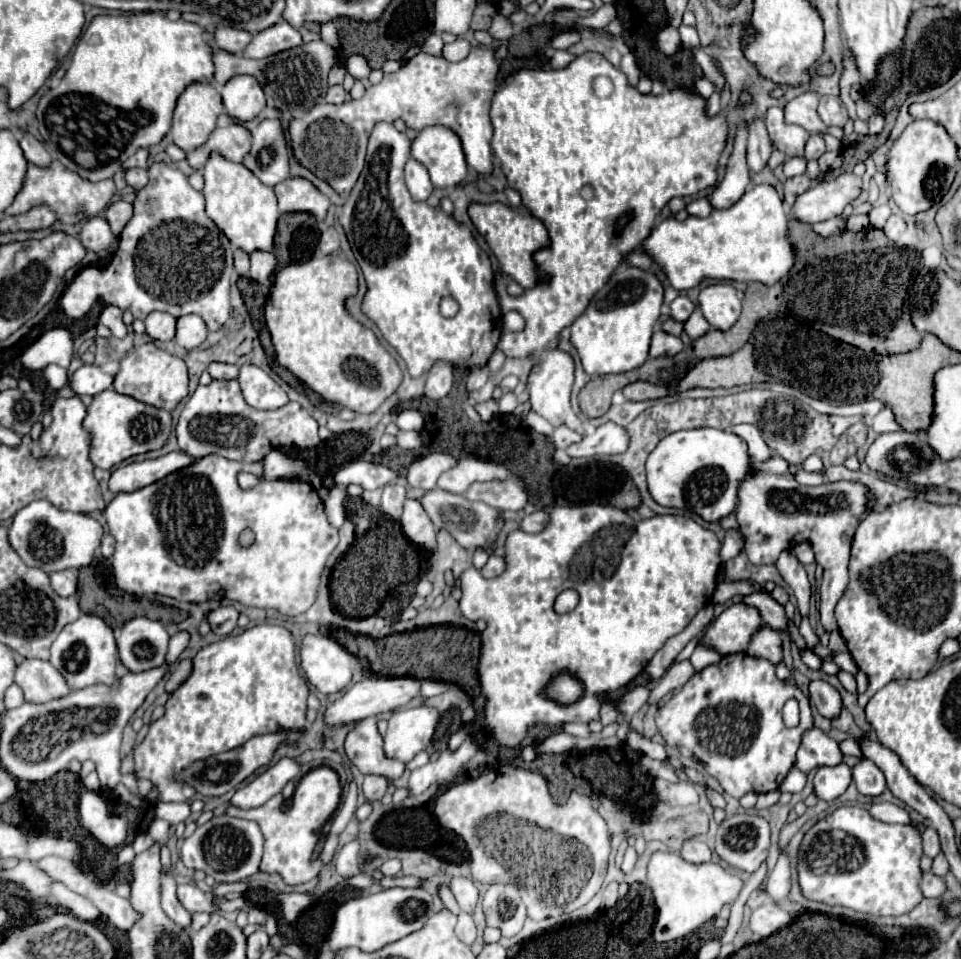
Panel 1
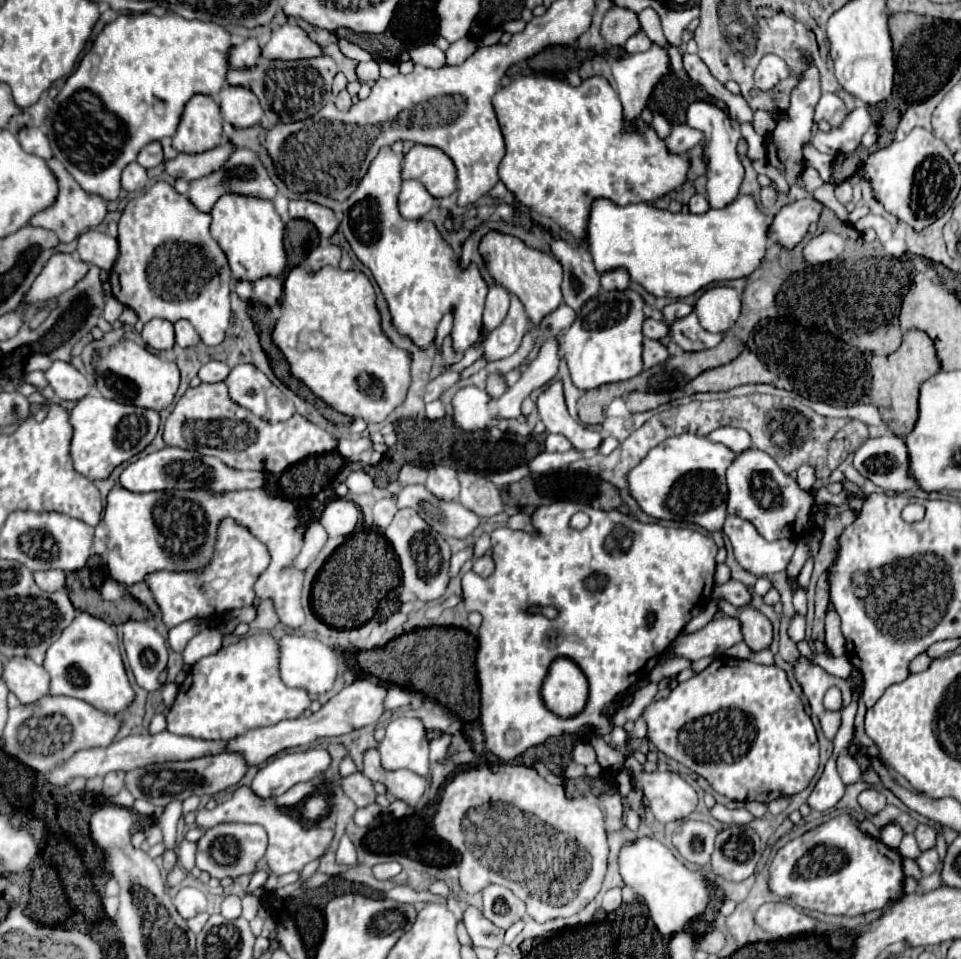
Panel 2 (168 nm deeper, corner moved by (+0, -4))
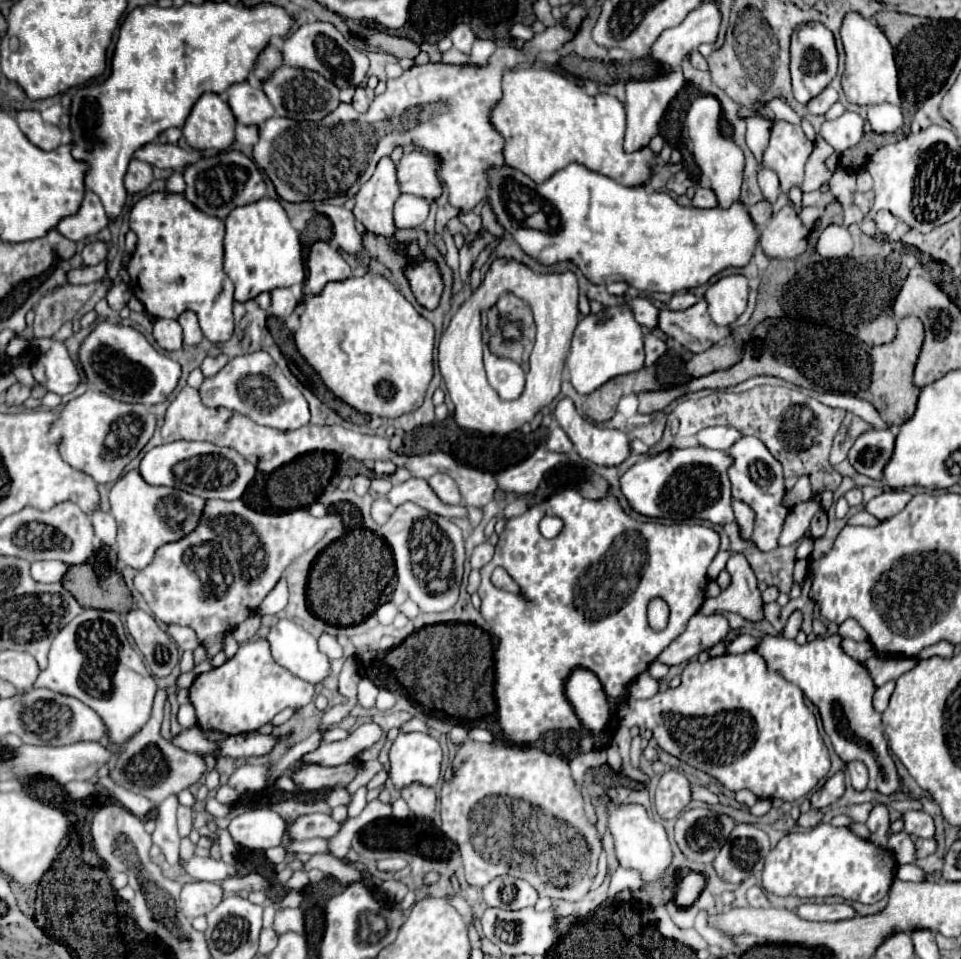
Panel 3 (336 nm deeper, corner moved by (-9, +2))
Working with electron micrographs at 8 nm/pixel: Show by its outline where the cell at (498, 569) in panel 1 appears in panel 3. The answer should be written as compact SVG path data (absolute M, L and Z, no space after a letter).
M484 541L484 543L478 545L478 547L474 549L474 553L472 553L472 559L470 559L472 569L482 569L492 557L494 557L494 545L490 545L488 541Z

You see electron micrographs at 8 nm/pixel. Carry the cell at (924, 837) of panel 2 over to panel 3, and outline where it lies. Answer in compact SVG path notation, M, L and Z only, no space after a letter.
M906 811L904 813L904 831L922 839L934 837L934 821L924 811Z

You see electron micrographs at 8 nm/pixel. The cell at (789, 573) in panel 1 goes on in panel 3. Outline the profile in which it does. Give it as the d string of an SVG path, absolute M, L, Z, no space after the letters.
M818 511L818 513L814 515L814 519L812 519L812 523L810 523L808 535L810 535L814 541L820 539L820 537L824 537L824 533L826 533L826 523L828 523L826 513L824 513L824 511Z

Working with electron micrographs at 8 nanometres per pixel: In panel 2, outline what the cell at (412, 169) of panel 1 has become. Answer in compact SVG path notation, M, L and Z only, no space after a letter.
M403 181L401 193L399 193L399 213L401 217L415 221L421 219L429 209L433 207L435 199L421 187L417 181Z

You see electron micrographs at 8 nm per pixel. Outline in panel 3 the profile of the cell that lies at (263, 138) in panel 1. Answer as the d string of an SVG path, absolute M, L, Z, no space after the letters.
M228 149L216 155L204 157L202 161L186 167L184 179L188 185L184 191L184 197L206 215L214 215L220 219L226 219L226 215L236 205L246 205L266 197L264 173L258 169L258 165L250 157L246 157L242 151L236 151L236 149Z

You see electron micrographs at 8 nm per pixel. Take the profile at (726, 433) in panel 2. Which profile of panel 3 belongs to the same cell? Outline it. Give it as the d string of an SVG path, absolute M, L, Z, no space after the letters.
M708 427L708 429L702 429L696 437L702 447L730 449L730 445L734 445L734 441L742 437L742 433L738 433L738 429L734 427Z

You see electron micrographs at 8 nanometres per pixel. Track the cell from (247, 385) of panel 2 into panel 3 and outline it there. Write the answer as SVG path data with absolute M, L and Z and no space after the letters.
M264 351L230 359L218 375L206 377L198 391L206 407L222 405L248 415L258 425L268 425L280 431L292 431L310 421L310 411L304 395L284 377L280 367Z

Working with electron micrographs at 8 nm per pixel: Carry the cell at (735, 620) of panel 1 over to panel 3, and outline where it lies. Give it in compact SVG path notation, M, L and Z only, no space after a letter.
M696 613L688 621L686 631L660 653L658 661L666 663L666 665L688 663L698 653L708 651L716 643L720 643L728 631L730 631L730 625L728 625L728 619L724 615L720 615L720 613L714 613L714 615Z

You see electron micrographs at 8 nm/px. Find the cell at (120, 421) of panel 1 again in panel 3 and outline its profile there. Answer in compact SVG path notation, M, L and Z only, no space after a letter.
M86 391L66 403L50 429L50 439L58 445L62 459L74 469L88 473L96 483L114 483L122 469L142 451L156 429L152 405L134 405L108 397L106 393Z

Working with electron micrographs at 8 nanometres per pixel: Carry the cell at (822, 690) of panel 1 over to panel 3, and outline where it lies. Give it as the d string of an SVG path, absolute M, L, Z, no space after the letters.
M768 635L760 639L756 651L766 659L770 671L778 671L790 683L796 683L818 707L824 731L830 735L834 751L840 755L840 759L862 761L868 767L870 789L880 791L882 795L890 795L900 789L900 777L882 733L880 713L876 713L872 707L872 695L876 687L866 669L840 649L840 635L814 639L806 645L798 645L794 639Z

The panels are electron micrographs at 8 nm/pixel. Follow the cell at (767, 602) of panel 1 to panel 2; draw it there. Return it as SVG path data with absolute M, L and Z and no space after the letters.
M729 579L727 583L723 585L715 585L713 587L713 593L711 593L713 599L721 599L721 601L729 601L733 603L737 609L741 609L743 605L751 603L751 595L747 591L747 587L735 579Z

